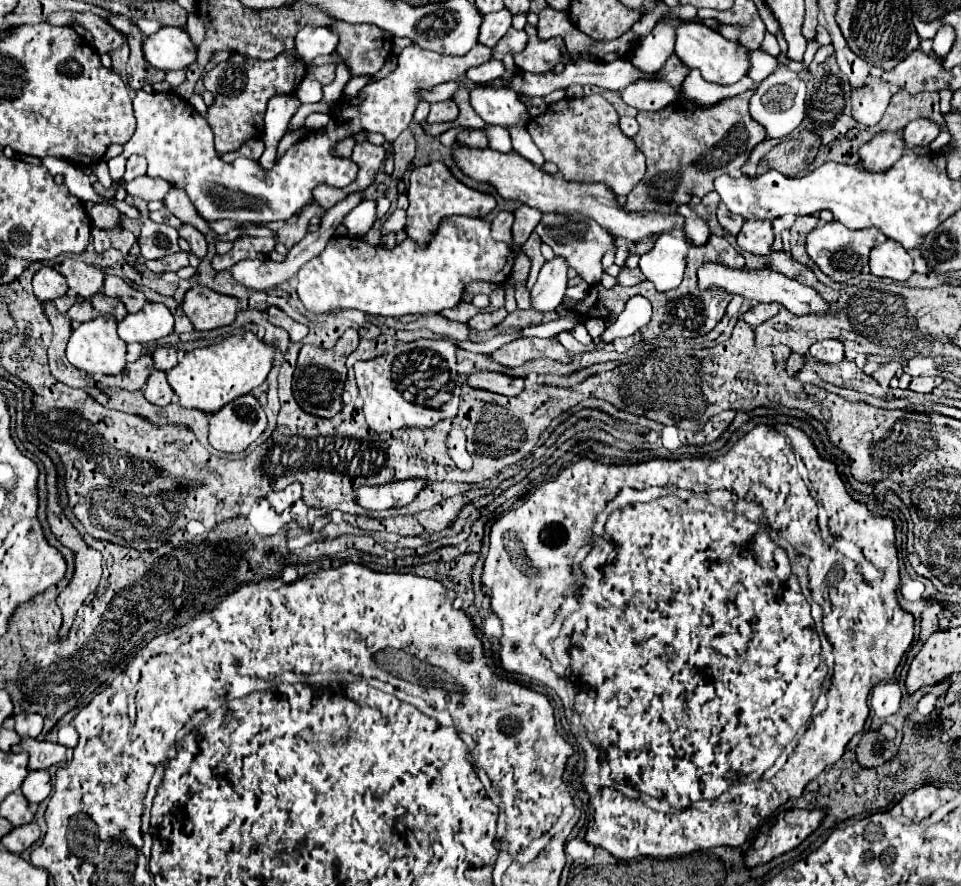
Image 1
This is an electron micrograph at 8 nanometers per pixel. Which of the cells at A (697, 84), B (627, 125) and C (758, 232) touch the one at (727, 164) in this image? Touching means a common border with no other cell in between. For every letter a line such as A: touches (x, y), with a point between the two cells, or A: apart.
A: touches (714, 104)
B: touches (638, 128)
C: apart

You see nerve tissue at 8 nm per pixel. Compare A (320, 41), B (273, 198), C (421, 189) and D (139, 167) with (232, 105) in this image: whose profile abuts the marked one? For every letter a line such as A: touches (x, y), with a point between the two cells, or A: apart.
A: touches (301, 58)
B: touches (213, 133)
C: apart
D: apart

